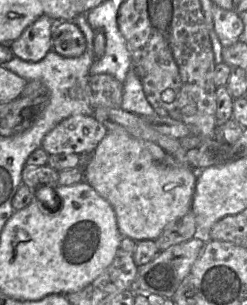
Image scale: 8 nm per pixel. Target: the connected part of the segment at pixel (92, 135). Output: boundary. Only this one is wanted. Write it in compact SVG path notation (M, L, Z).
M74 115L62 120L41 143L41 148L49 155L92 154L107 134L106 127L95 117Z

